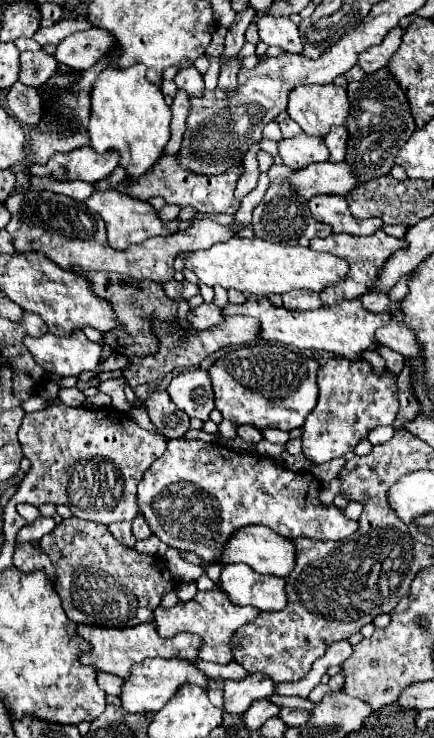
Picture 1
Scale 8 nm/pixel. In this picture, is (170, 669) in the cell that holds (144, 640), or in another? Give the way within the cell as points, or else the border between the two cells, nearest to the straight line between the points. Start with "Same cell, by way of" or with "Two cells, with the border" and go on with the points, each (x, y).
Two cells, with the border (122, 680), (125, 679), (125, 677), (129, 676), (129, 669), (132, 668), (134, 664), (139, 664), (142, 660), (145, 659), (189, 659)

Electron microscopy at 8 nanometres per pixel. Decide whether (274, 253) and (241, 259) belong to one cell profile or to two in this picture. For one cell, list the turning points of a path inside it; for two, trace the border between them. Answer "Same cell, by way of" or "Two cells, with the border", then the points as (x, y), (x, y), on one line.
Same cell, by way of (255, 263)

